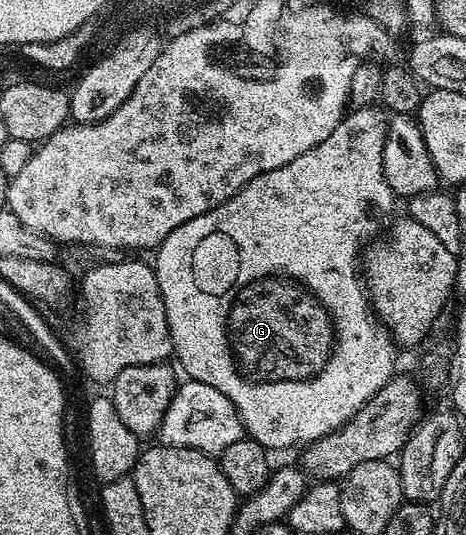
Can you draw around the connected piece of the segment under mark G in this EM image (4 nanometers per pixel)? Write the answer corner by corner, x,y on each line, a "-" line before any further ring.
369,107
353,108
342,116
340,125
336,125
336,129
332,129
332,133
328,133
328,137
324,137
324,141
320,141
313,151
300,153
300,157
296,157
296,161
290,165
280,165
280,169
262,173
260,177
248,181
248,185
241,187
216,209
200,217
192,217
192,221
184,221
184,225
180,225
180,229
172,229
172,233
168,233
168,237
164,237
164,241
153,252
152,266
156,281
160,281
160,293
164,297
164,309
168,313
174,346
173,358
178,359
179,363
177,366
182,366
190,379
212,385
212,389
220,389
220,393
224,393
224,397
236,405
236,413
245,434
271,452
314,443
320,437
340,429
371,397
380,393
380,389
384,389
384,385
388,385
388,381
396,374
394,362
398,359
399,348
390,328
372,314
366,285
360,274
360,256
364,244
381,232
378,230
382,222
384,227
395,214
396,204
396,197
387,188
384,169
380,165
384,157
382,142
386,136
387,120
378,119
375,111

